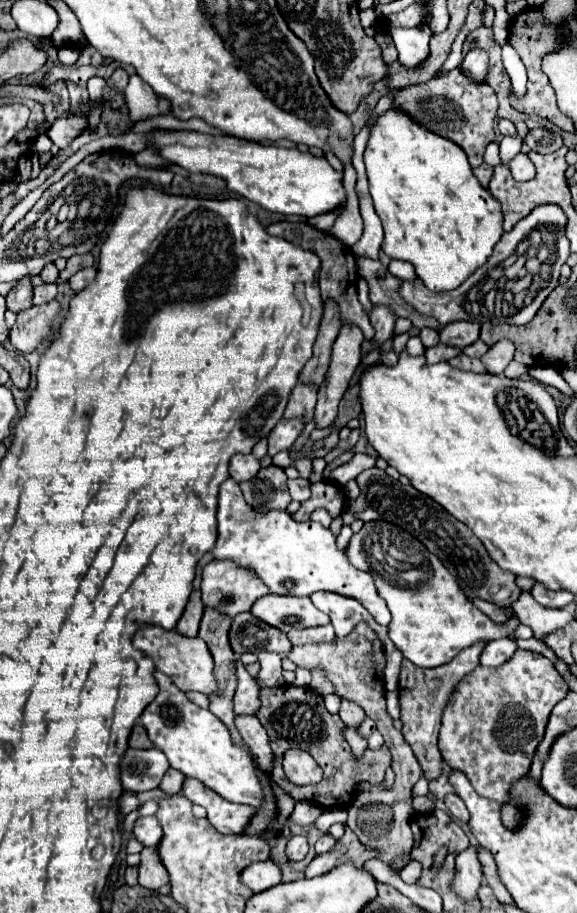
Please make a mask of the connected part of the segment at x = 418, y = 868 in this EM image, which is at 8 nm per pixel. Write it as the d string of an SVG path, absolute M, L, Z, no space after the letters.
M410 860L410 862L400 870L400 878L402 878L406 884L414 884L414 882L420 878L420 872L422 872L422 864L416 862L416 860Z

